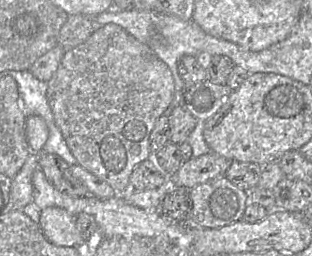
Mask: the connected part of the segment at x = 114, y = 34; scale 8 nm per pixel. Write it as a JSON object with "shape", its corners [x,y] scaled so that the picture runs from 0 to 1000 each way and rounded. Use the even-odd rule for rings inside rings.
{"shape":[[[349,90],[308,113],[263,172],[212,195],[186,270],[154,316],[147,375],[173,453],[173,473],[192,504],[218,578],[244,617],[247,641],[282,664],[314,699],[349,719],[375,762],[401,762],[417,746],[417,684],[426,660],[446,637],[487,613],[481,523],[503,465],[526,445],[545,410],[558,359],[558,309],[538,258],[468,172],[446,164],[375,94]]]}

